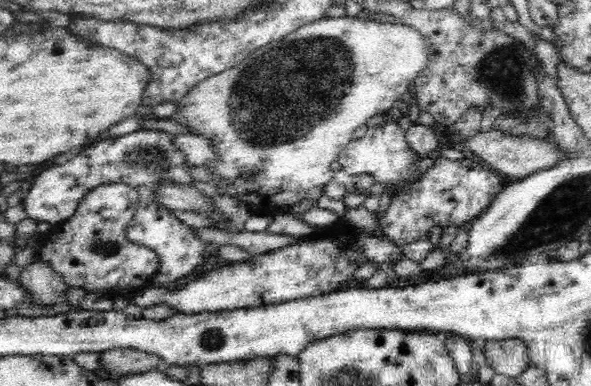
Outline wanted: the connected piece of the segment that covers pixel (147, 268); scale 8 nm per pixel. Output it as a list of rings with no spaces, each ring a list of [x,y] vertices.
[[[124,183],[96,187],[81,199],[72,217],[50,228],[50,233],[42,239],[42,247],[36,250],[37,259],[41,263],[48,264],[54,272],[58,272],[69,287],[81,291],[99,293],[101,296],[109,295],[109,297],[112,293],[116,293],[116,289],[139,291],[143,287],[142,283],[148,283],[157,274],[159,258],[152,249],[127,239],[128,220],[135,214],[138,205],[140,197],[136,190]]]

